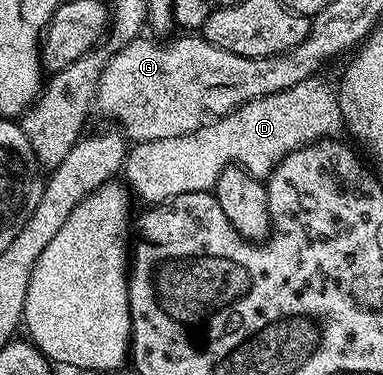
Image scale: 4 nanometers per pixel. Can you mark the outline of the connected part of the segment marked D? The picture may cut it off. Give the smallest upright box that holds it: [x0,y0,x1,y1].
[122,77,342,205]

